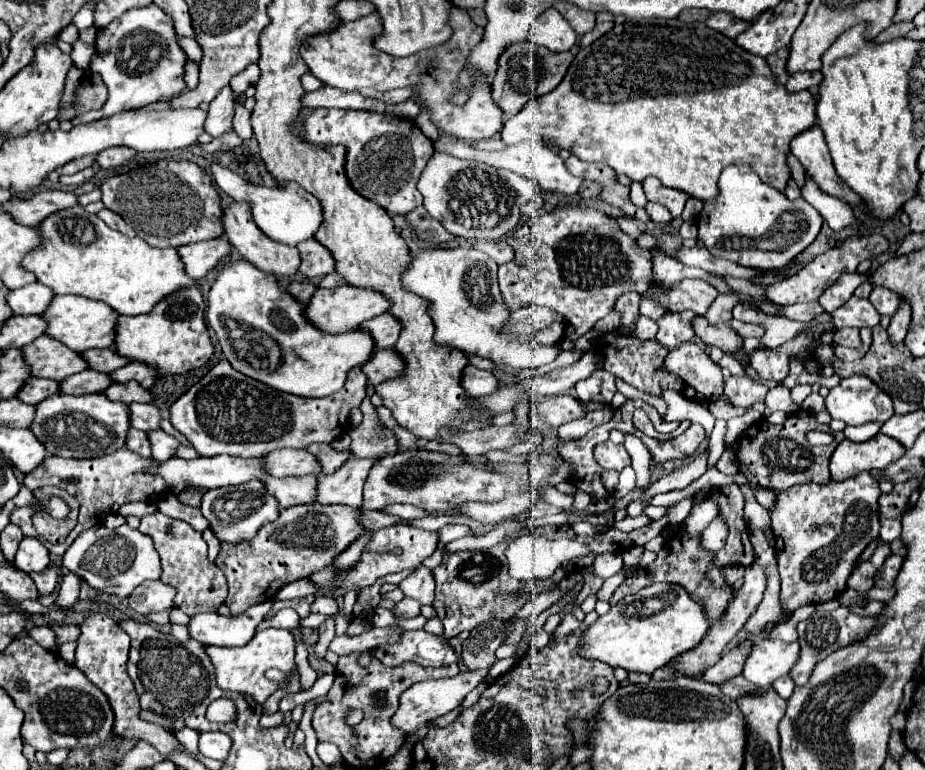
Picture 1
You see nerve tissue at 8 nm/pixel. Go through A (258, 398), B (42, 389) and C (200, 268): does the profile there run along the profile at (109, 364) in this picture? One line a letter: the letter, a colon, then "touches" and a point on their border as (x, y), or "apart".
A: apart
B: apart
C: apart

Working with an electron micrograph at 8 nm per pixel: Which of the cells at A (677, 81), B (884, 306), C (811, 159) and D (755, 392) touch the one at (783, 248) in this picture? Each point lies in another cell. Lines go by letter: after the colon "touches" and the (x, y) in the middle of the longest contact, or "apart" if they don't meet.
A: touches (751, 169)
B: apart
C: apart
D: apart

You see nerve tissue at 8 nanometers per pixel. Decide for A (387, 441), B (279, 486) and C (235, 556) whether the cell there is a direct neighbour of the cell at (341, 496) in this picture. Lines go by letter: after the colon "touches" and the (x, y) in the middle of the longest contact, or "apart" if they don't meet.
A: touches (364, 457)
B: touches (316, 489)
C: touches (337, 503)

